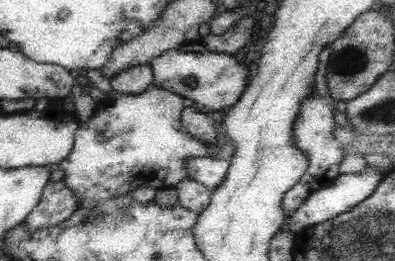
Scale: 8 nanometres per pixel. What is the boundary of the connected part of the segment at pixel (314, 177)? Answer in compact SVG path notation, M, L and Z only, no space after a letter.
M316 88L313 89L312 94L308 98L304 98L300 103L300 115L295 119L295 142L296 147L307 156L308 167L300 182L284 194L284 199L282 200L284 218L295 214L295 211L298 211L299 207L315 191L332 185L333 181L340 175L339 169L344 158L344 146L333 134L338 131L337 123L333 116L333 104L327 95L320 96Z

